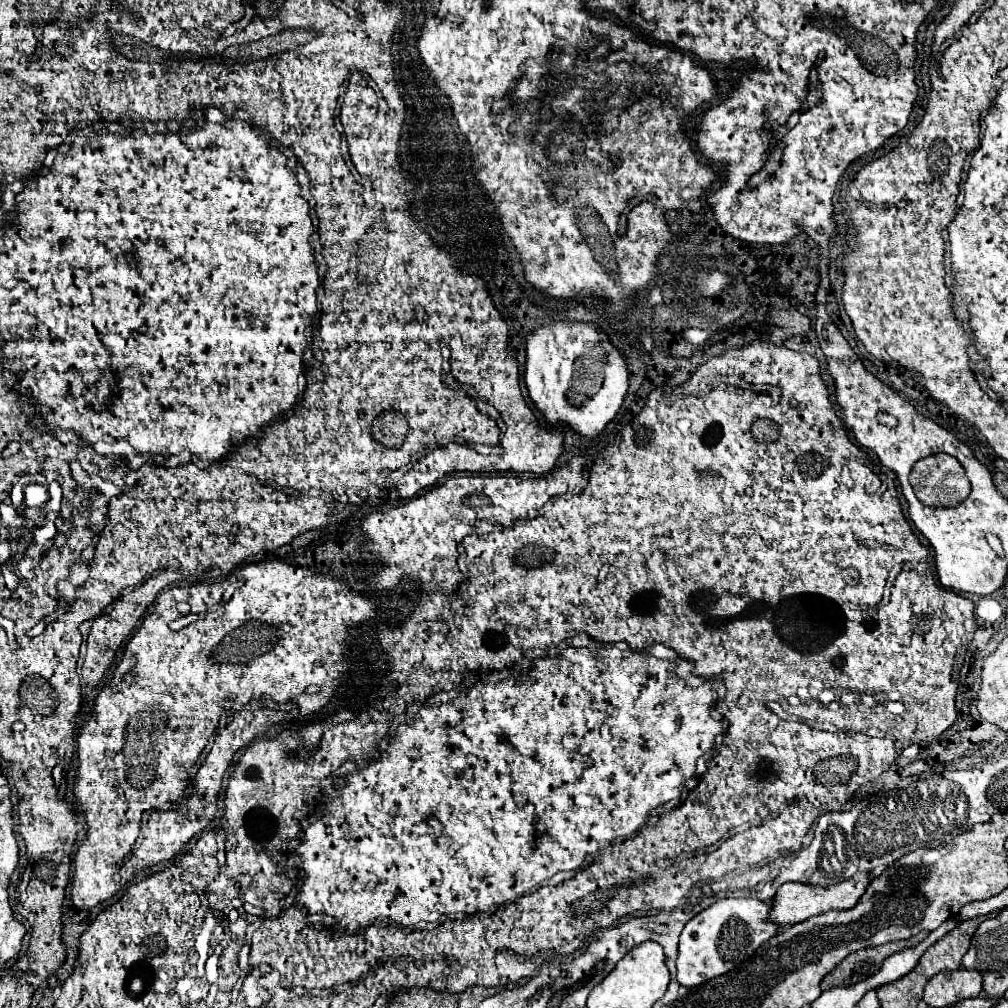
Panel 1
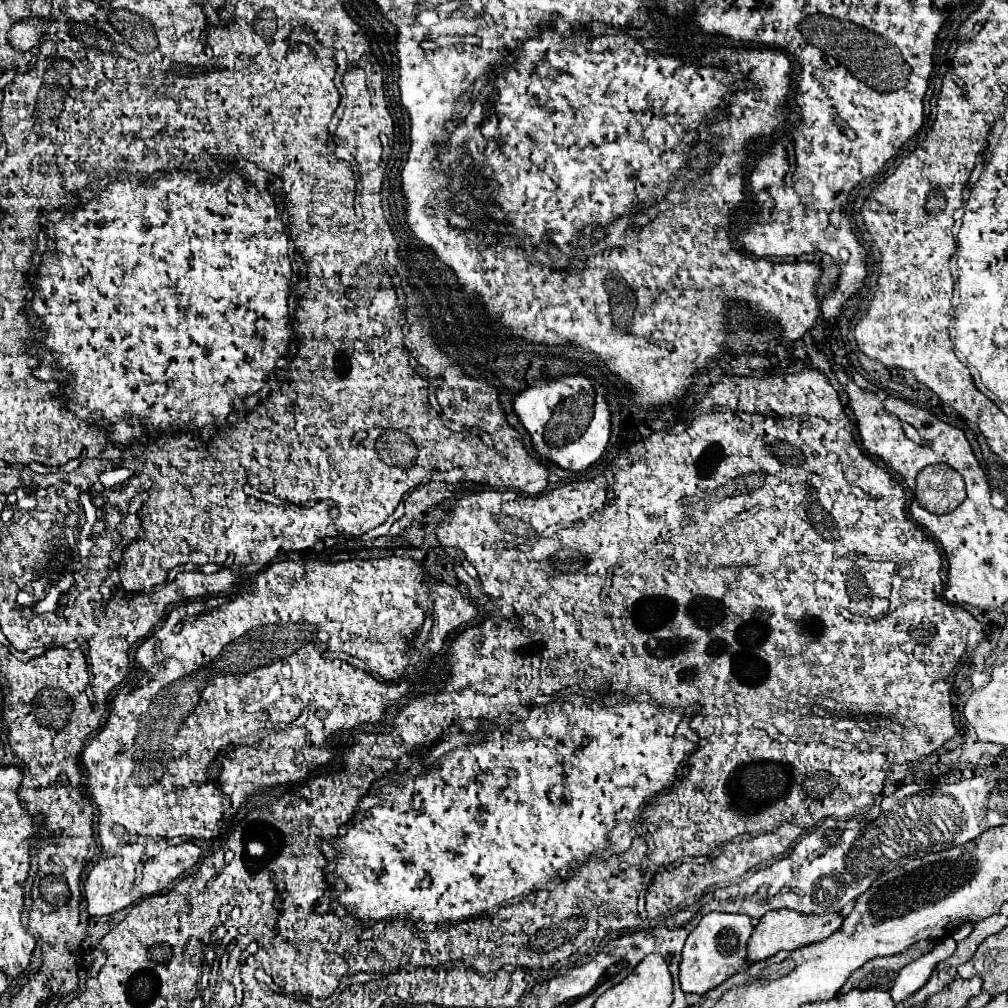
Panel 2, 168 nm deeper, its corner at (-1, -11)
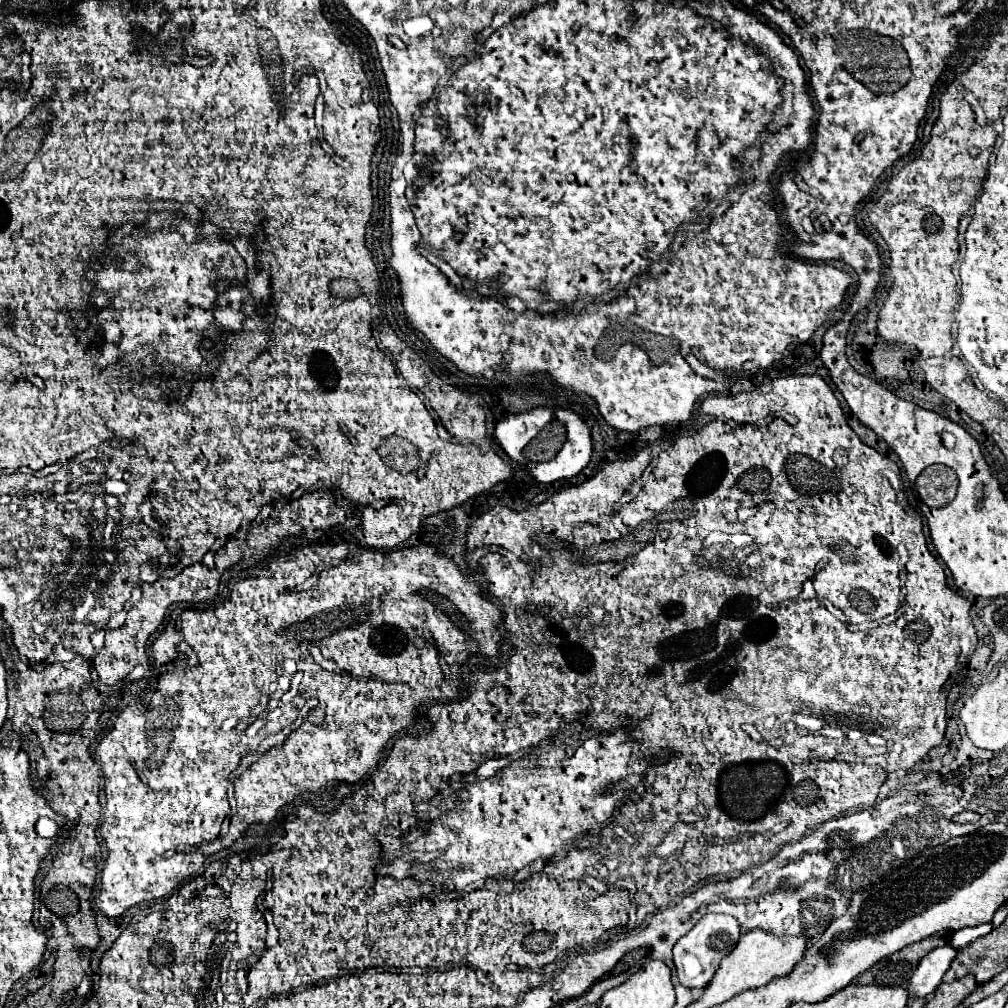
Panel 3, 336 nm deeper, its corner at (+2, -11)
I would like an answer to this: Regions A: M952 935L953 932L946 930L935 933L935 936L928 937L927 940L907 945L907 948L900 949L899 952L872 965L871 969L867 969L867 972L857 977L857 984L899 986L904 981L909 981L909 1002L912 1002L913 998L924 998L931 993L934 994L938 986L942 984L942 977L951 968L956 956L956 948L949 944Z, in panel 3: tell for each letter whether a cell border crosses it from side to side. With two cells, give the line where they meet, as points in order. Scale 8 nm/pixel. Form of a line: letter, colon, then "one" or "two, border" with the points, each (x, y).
A: two, border (948, 944), (945, 943), (929, 952), (915, 967), (909, 980)

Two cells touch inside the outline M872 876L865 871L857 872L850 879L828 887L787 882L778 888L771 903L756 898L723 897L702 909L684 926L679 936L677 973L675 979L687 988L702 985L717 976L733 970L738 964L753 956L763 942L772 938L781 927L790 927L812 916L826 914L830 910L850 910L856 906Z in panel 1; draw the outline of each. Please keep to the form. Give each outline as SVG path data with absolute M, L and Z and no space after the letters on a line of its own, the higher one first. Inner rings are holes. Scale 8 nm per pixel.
M865 871L857 872L850 879L836 883L828 887L811 886L809 884L801 884L797 882L787 882L778 888L774 899L771 899L771 908L769 910L770 923L777 923L781 927L790 927L797 922L804 922L812 916L826 914L830 910L850 910L856 906L866 887L870 885L872 876Z
M723 897L702 909L684 926L679 936L677 973L675 979L687 988L702 985L717 976L733 970L738 964L753 956L763 942L779 930L777 923L770 923L769 903L756 898Z

